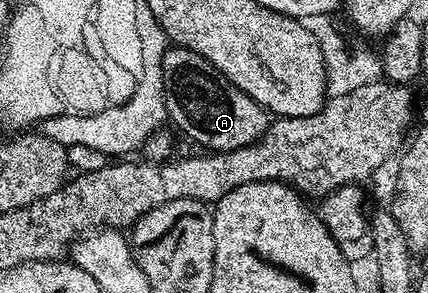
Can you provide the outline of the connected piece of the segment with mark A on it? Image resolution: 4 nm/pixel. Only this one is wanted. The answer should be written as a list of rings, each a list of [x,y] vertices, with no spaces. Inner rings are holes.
[[[170,46],[163,56],[163,82],[164,94],[166,95],[167,117],[187,136],[198,144],[203,144],[203,149],[215,152],[227,152],[248,146],[260,139],[270,126],[271,117],[266,109],[260,107],[244,90],[240,90],[228,78],[224,78],[206,60],[200,58],[187,48]]]

